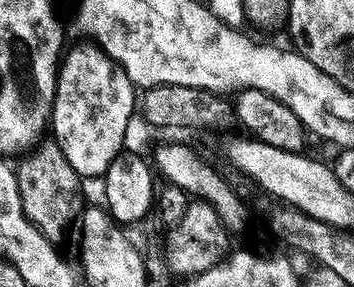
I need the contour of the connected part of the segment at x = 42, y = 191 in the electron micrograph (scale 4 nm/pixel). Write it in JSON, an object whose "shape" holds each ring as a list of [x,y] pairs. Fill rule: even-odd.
{"shape":[[[46,138],[33,150],[21,157],[22,165],[17,165],[18,193],[24,214],[47,238],[55,242],[79,223],[84,201],[82,201],[82,184],[79,174],[72,170],[64,150],[60,150],[57,140]]]}

